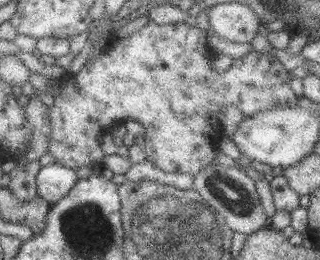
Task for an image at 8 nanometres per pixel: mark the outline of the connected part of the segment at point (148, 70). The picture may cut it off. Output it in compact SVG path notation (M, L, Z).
M148 21L132 35L121 38L113 35L104 53L88 57L80 71L61 81L61 90L54 96L53 106L47 108L51 127L49 155L53 157L54 163L62 167L72 170L89 167L98 170L104 163L104 154L97 142L98 133L133 119L144 128L141 146L145 151L146 162L162 172L188 173L194 176L206 165L214 164L215 149L212 145L216 131L221 128L218 120L218 110L221 107L233 105L245 117L296 104L298 96L290 90L288 71L272 54L247 52L233 59L232 65L222 73L211 68L214 58L207 45L206 31L182 22L157 25Z

